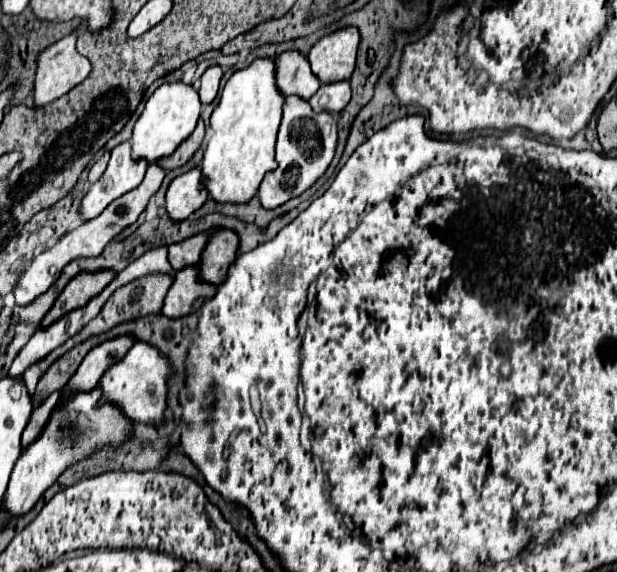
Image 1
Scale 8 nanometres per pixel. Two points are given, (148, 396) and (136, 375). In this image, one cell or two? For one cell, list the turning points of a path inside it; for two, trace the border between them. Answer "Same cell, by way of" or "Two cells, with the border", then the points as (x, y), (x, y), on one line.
Same cell, by way of (140, 387)

